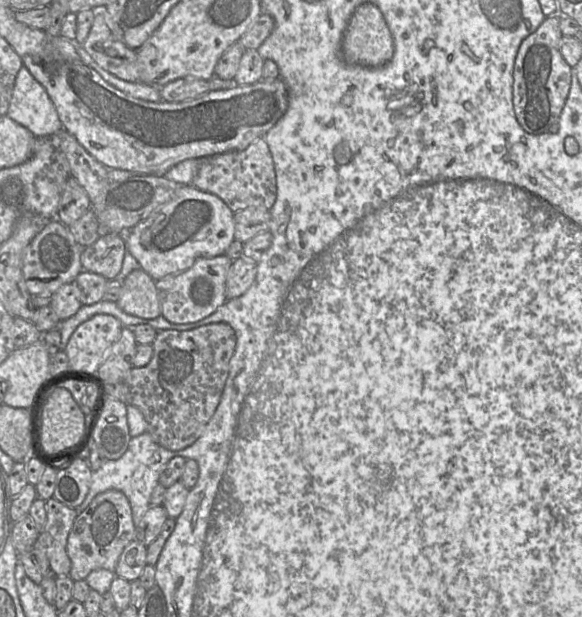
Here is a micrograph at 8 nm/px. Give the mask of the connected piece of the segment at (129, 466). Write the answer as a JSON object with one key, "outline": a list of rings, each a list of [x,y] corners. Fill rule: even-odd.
{"outline":[[[147,431],[138,436],[131,437],[126,452],[119,459],[106,460],[98,470],[92,472],[89,491],[84,501],[74,508],[77,515],[83,512],[98,494],[110,489],[116,489],[123,492],[128,498],[136,527],[151,506],[151,494],[156,485],[159,484],[161,472],[167,463],[176,456],[176,451],[168,450],[157,444]]]}

